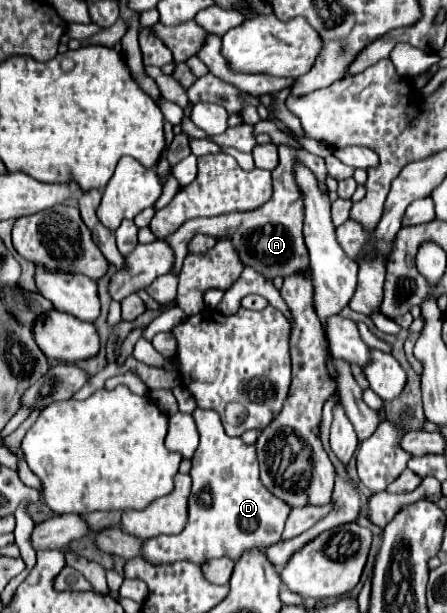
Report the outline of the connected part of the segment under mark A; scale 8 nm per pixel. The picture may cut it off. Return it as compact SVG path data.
M280 144L278 154L280 154L280 164L272 172L274 194L264 206L260 206L256 210L250 210L250 212L232 212L232 214L214 216L214 218L194 218L194 220L184 222L184 226L180 226L174 234L168 236L168 244L172 248L176 248L174 272L180 272L180 266L184 262L184 254L188 254L188 242L196 234L208 234L208 236L214 236L216 240L228 238L232 242L232 246L236 248L236 252L240 256L240 262L248 268L254 268L266 280L274 280L276 276L288 278L288 276L294 276L294 274L304 274L304 276L310 274L308 248L304 244L304 234L302 234L304 194L302 194L300 186L296 184L296 174L294 172L296 172L298 164L306 166L316 176L320 190L324 194L328 194L328 188L326 188L328 170L324 166L324 158L314 156L304 148Z

